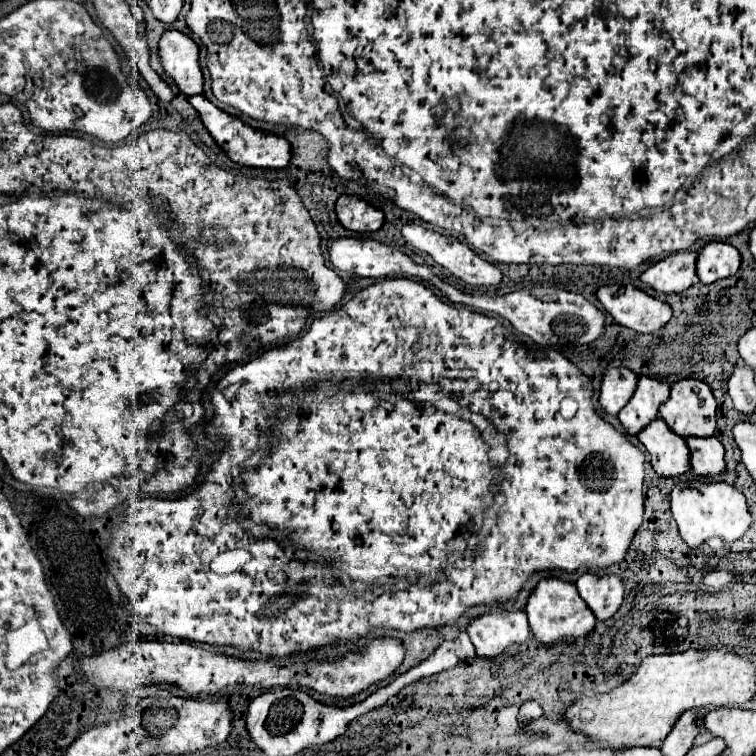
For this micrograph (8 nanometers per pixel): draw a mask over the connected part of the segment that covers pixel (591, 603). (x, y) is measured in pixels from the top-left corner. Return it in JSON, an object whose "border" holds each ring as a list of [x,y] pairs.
{"border":[[[584,573],[578,577],[576,587],[580,597],[594,611],[598,621],[612,617],[618,611],[624,597],[624,585],[618,575],[598,577],[594,573]]]}

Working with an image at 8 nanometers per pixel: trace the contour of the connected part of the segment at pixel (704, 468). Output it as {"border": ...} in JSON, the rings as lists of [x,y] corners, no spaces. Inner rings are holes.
{"border":[[[688,437],[686,445],[696,475],[716,475],[724,469],[724,447],[716,437]]]}

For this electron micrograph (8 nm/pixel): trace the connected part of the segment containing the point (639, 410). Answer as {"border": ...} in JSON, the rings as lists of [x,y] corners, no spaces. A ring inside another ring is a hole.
{"border":[[[640,375],[638,387],[636,387],[632,399],[618,413],[618,419],[624,425],[626,433],[636,435],[650,421],[654,421],[658,417],[660,403],[664,403],[668,399],[668,395],[670,395],[670,385],[666,381]]]}

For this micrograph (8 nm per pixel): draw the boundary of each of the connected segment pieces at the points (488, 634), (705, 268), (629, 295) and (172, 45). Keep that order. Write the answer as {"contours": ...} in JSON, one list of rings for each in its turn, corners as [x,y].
{"contours":[[[[494,605],[486,613],[474,617],[466,633],[480,657],[496,657],[512,643],[524,643],[530,637],[530,625],[524,609],[506,609]]],[[[710,241],[706,243],[696,261],[696,275],[702,283],[714,283],[716,279],[730,277],[740,267],[740,253],[724,243],[724,241]]],[[[604,285],[596,291],[596,299],[618,325],[636,333],[654,333],[672,317],[672,307],[668,303],[646,295],[634,285]]],[[[166,31],[160,39],[160,63],[164,71],[176,81],[178,89],[192,97],[204,89],[204,77],[200,69],[200,49],[194,39],[182,31]]]]}

